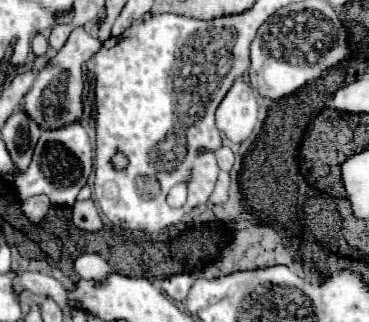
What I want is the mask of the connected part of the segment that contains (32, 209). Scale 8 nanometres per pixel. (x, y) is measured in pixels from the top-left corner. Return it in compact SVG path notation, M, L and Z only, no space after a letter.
M38 195L38 197L30 197L30 199L22 201L22 211L32 223L42 221L48 207L50 207L50 199L46 195Z

